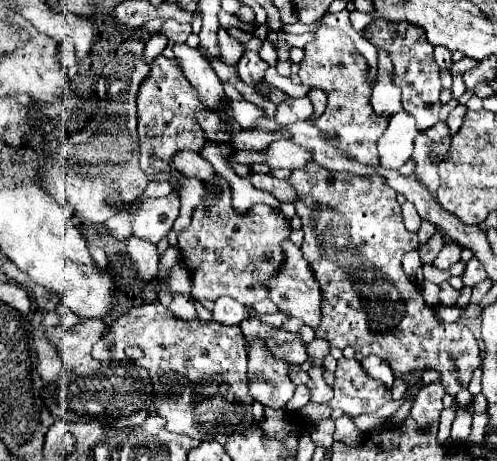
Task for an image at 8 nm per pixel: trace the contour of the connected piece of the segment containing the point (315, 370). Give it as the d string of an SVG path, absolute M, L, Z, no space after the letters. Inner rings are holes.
M311 365L309 373L309 383L307 389L311 391L311 401L313 403L329 403L333 399L333 389L325 383L323 379L323 367L321 365Z

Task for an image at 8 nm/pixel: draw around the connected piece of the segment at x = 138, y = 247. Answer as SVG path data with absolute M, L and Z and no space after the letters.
M129 237L125 241L127 247L127 255L129 261L135 265L135 275L139 281L151 281L157 277L159 273L159 255L157 255L157 247L145 239L139 237Z

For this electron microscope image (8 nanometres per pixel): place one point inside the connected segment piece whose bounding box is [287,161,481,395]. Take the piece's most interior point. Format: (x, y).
(354, 234)

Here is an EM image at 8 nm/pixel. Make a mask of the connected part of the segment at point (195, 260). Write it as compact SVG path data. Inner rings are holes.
M215 173L203 183L203 201L213 201L211 207L203 203L195 207L193 221L189 229L181 229L179 251L185 269L193 279L193 299L197 299L205 309L213 311L215 301L221 295L229 295L247 307L266 298L262 286L265 275L273 275L281 267L281 239L289 239L291 227L283 213L273 211L267 205L255 205L245 215L237 213L231 199L231 187Z

